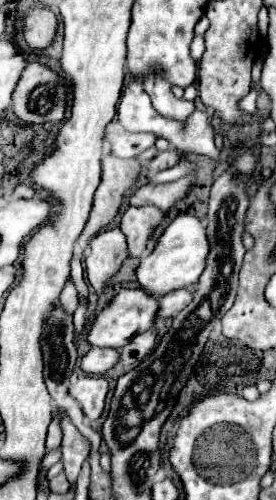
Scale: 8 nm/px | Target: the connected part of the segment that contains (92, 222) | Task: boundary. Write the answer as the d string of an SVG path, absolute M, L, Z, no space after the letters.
M115 155L103 157L101 185L95 191L89 221L79 237L81 247L85 247L93 235L103 231L119 215L123 197L137 183L139 173L141 173L139 157L133 157L133 159L119 159Z

